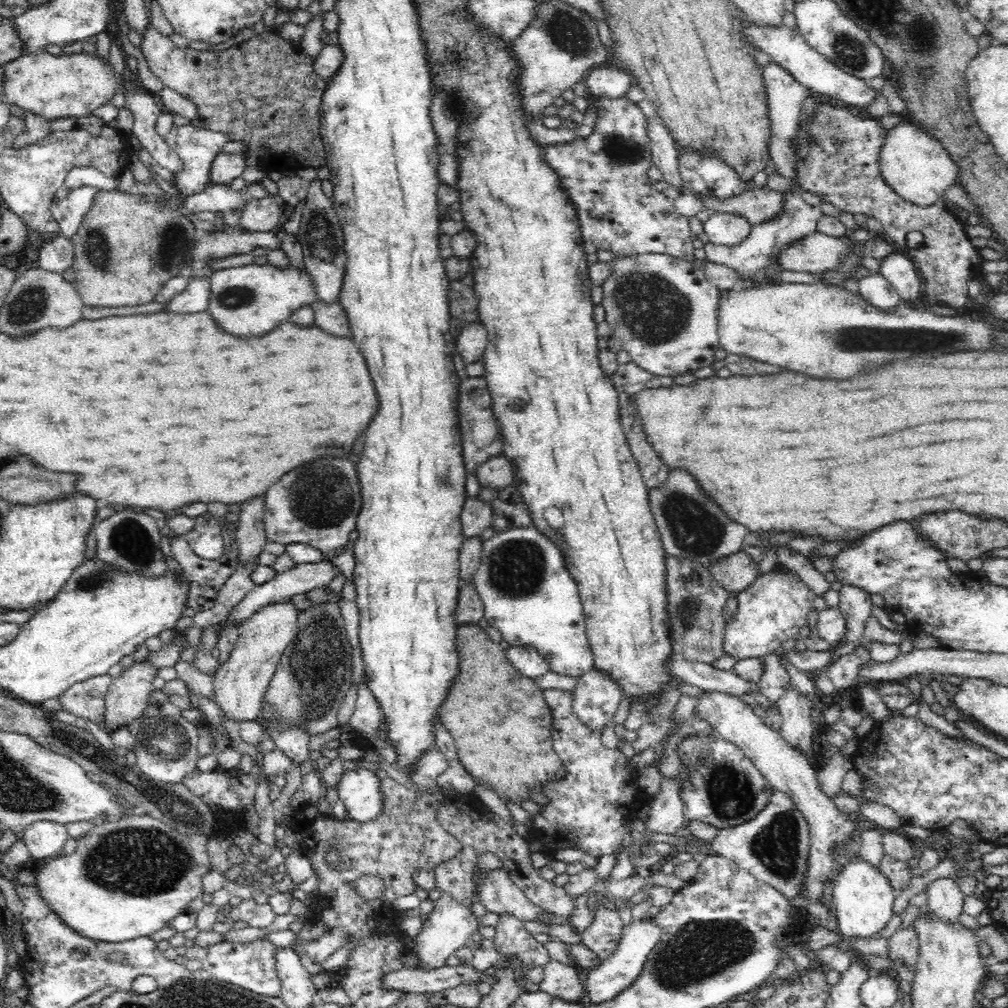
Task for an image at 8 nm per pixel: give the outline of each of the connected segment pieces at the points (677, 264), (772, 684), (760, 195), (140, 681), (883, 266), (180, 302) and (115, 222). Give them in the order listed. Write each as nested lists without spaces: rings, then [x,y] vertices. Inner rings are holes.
[[[658,253],[632,254],[630,256],[619,257],[618,260],[610,262],[610,265],[612,265],[612,274],[610,274],[610,276],[604,280],[604,284],[601,285],[603,288],[602,306],[605,310],[605,320],[613,329],[610,337],[615,338],[620,342],[620,346],[622,346],[622,348],[628,352],[630,358],[632,358],[631,361],[642,368],[642,370],[651,372],[656,376],[675,377],[682,373],[692,373],[694,370],[704,368],[704,366],[711,366],[715,361],[714,354],[716,354],[716,350],[721,347],[718,340],[718,302],[722,291],[710,283],[702,268],[696,266],[694,261],[679,259],[678,257],[670,256],[668,254],[661,255]]]
[[[777,652],[760,657],[764,664],[764,675],[760,678],[759,690],[770,702],[776,703],[789,686],[790,675],[780,665]]]
[[[768,187],[746,188],[738,196],[730,199],[716,199],[716,197],[700,197],[695,195],[706,205],[710,213],[726,212],[744,216],[752,226],[773,219],[780,214],[784,204],[781,192],[770,190]]]
[[[146,659],[124,669],[121,676],[114,678],[104,700],[106,712],[102,716],[102,727],[111,733],[142,717],[149,704],[150,694],[155,689],[154,679],[159,670]]]
[[[895,250],[880,261],[879,273],[888,279],[902,301],[912,304],[920,298],[923,280],[918,276],[918,269],[910,257]]]
[[[189,276],[187,287],[164,303],[164,310],[174,314],[194,314],[207,310],[209,301],[209,278]]]
[[[132,190],[99,191],[94,196],[88,212],[84,215],[76,232],[69,238],[73,244],[74,282],[78,294],[86,306],[138,306],[152,302],[162,285],[170,278],[178,276],[184,266],[188,266],[186,254],[192,240],[196,238],[196,227],[188,215],[170,209],[156,196],[142,196]]]

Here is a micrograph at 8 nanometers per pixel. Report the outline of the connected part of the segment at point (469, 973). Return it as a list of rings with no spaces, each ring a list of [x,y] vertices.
[[[470,964],[442,966],[436,970],[416,970],[404,967],[402,970],[390,972],[382,978],[382,987],[410,993],[433,993],[470,984],[482,982],[483,972],[476,970]]]

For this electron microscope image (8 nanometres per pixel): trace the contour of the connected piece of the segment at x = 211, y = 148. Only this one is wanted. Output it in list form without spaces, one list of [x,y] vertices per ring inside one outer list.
[[[192,124],[174,125],[165,136],[165,141],[174,153],[182,159],[182,170],[174,172],[175,187],[183,196],[193,196],[203,192],[210,182],[210,168],[222,146],[230,142],[230,135],[226,132],[214,132],[210,129],[198,128]]]

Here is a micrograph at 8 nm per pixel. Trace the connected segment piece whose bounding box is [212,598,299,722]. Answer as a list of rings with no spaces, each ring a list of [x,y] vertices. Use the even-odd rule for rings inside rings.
[[[285,598],[274,604],[264,605],[258,613],[251,614],[238,626],[238,640],[229,659],[214,672],[214,700],[223,716],[230,720],[258,720],[265,692],[275,676],[278,662],[286,647],[294,641],[298,632],[298,616],[294,602]]]

